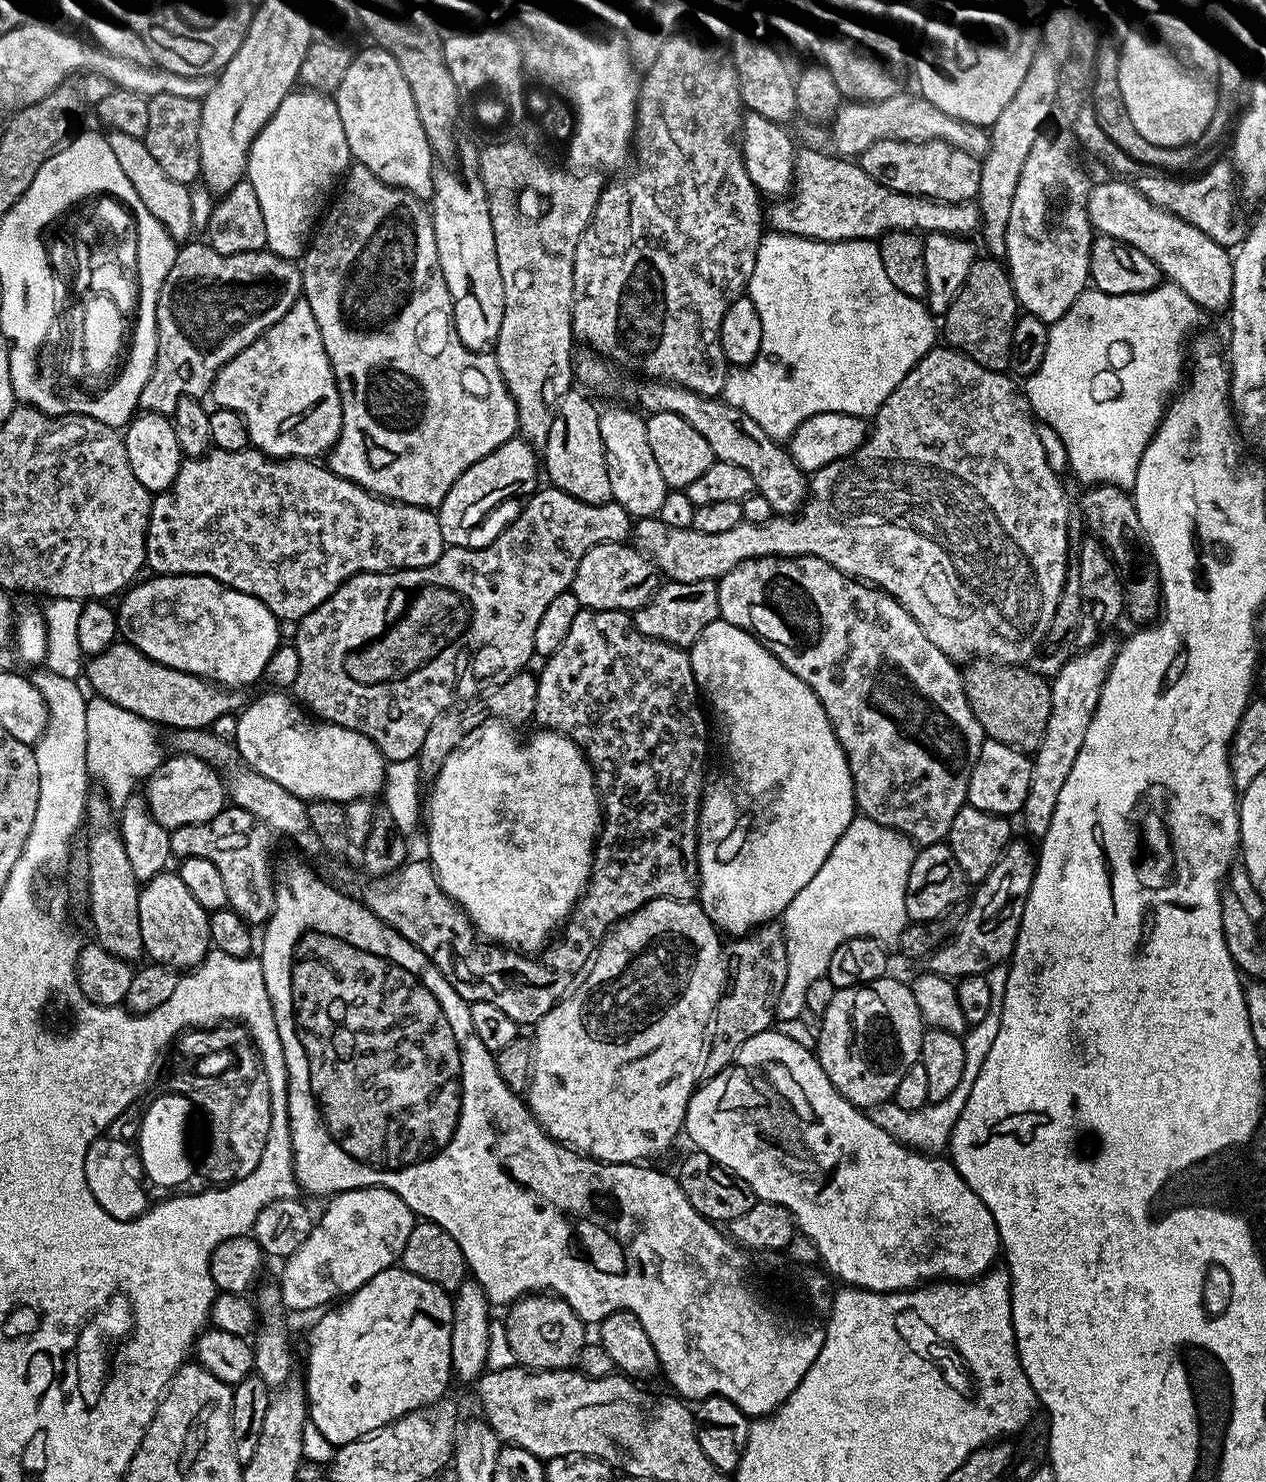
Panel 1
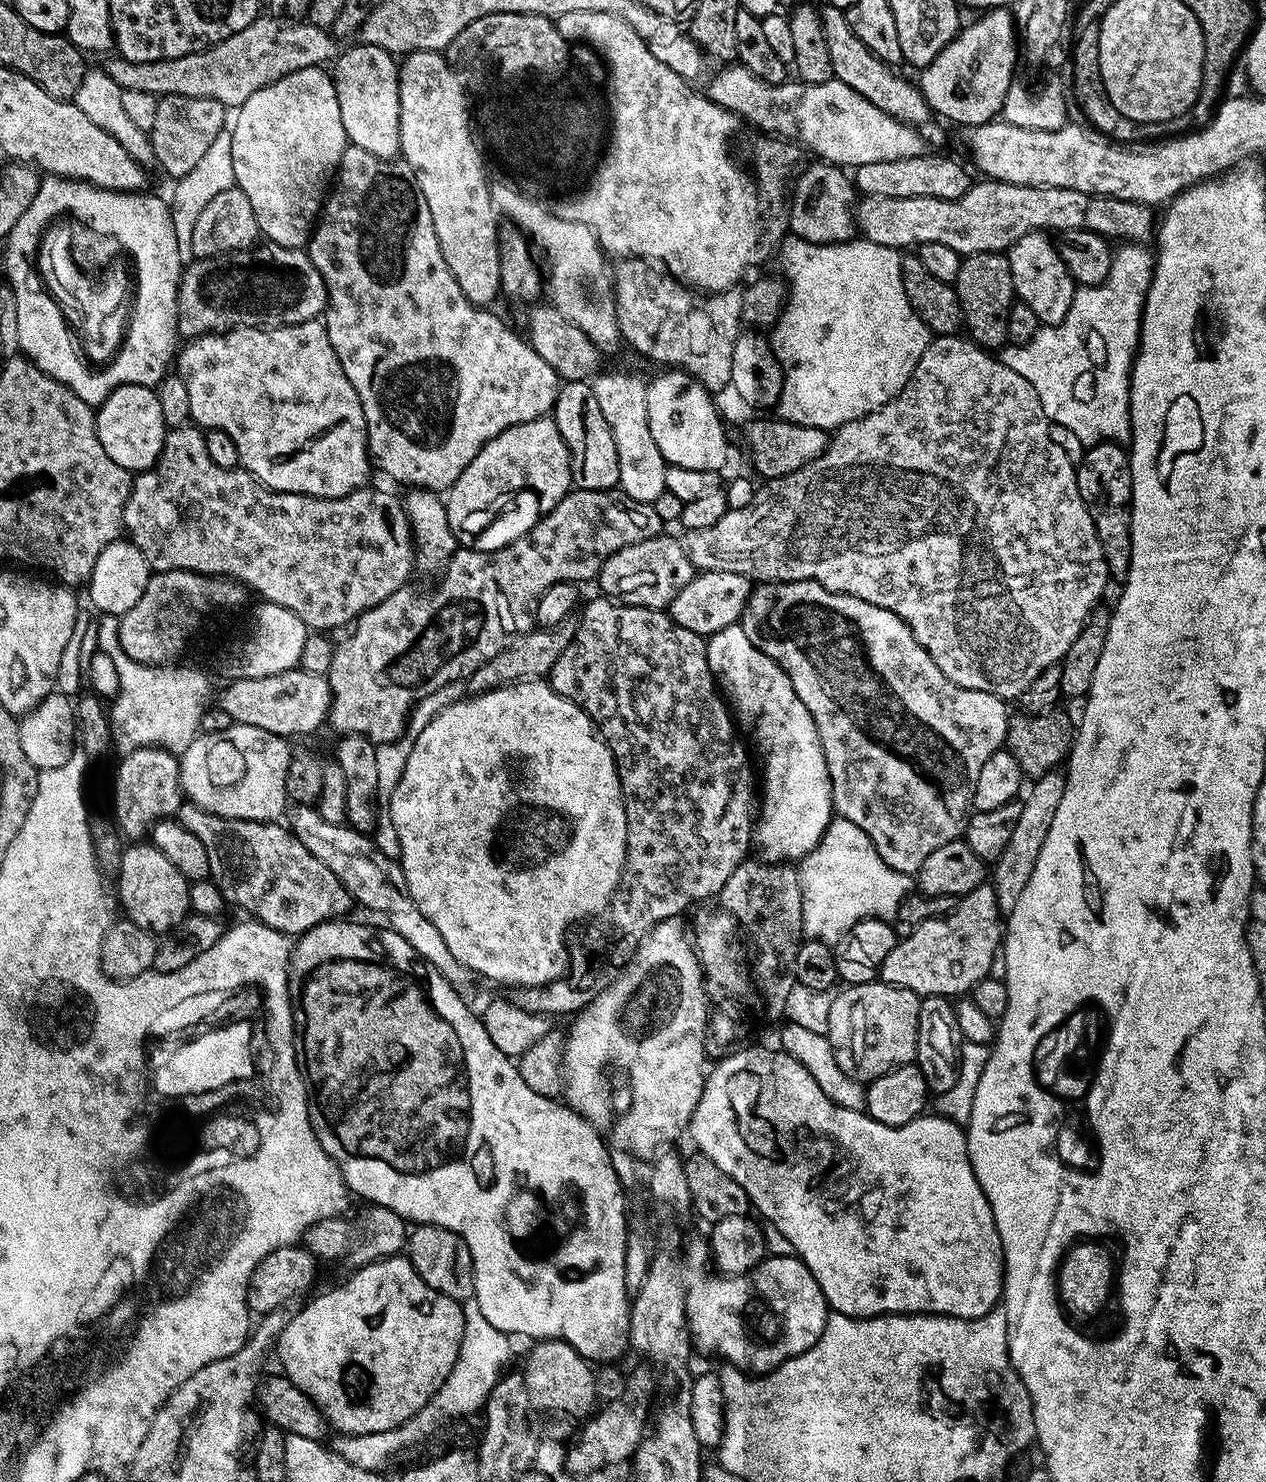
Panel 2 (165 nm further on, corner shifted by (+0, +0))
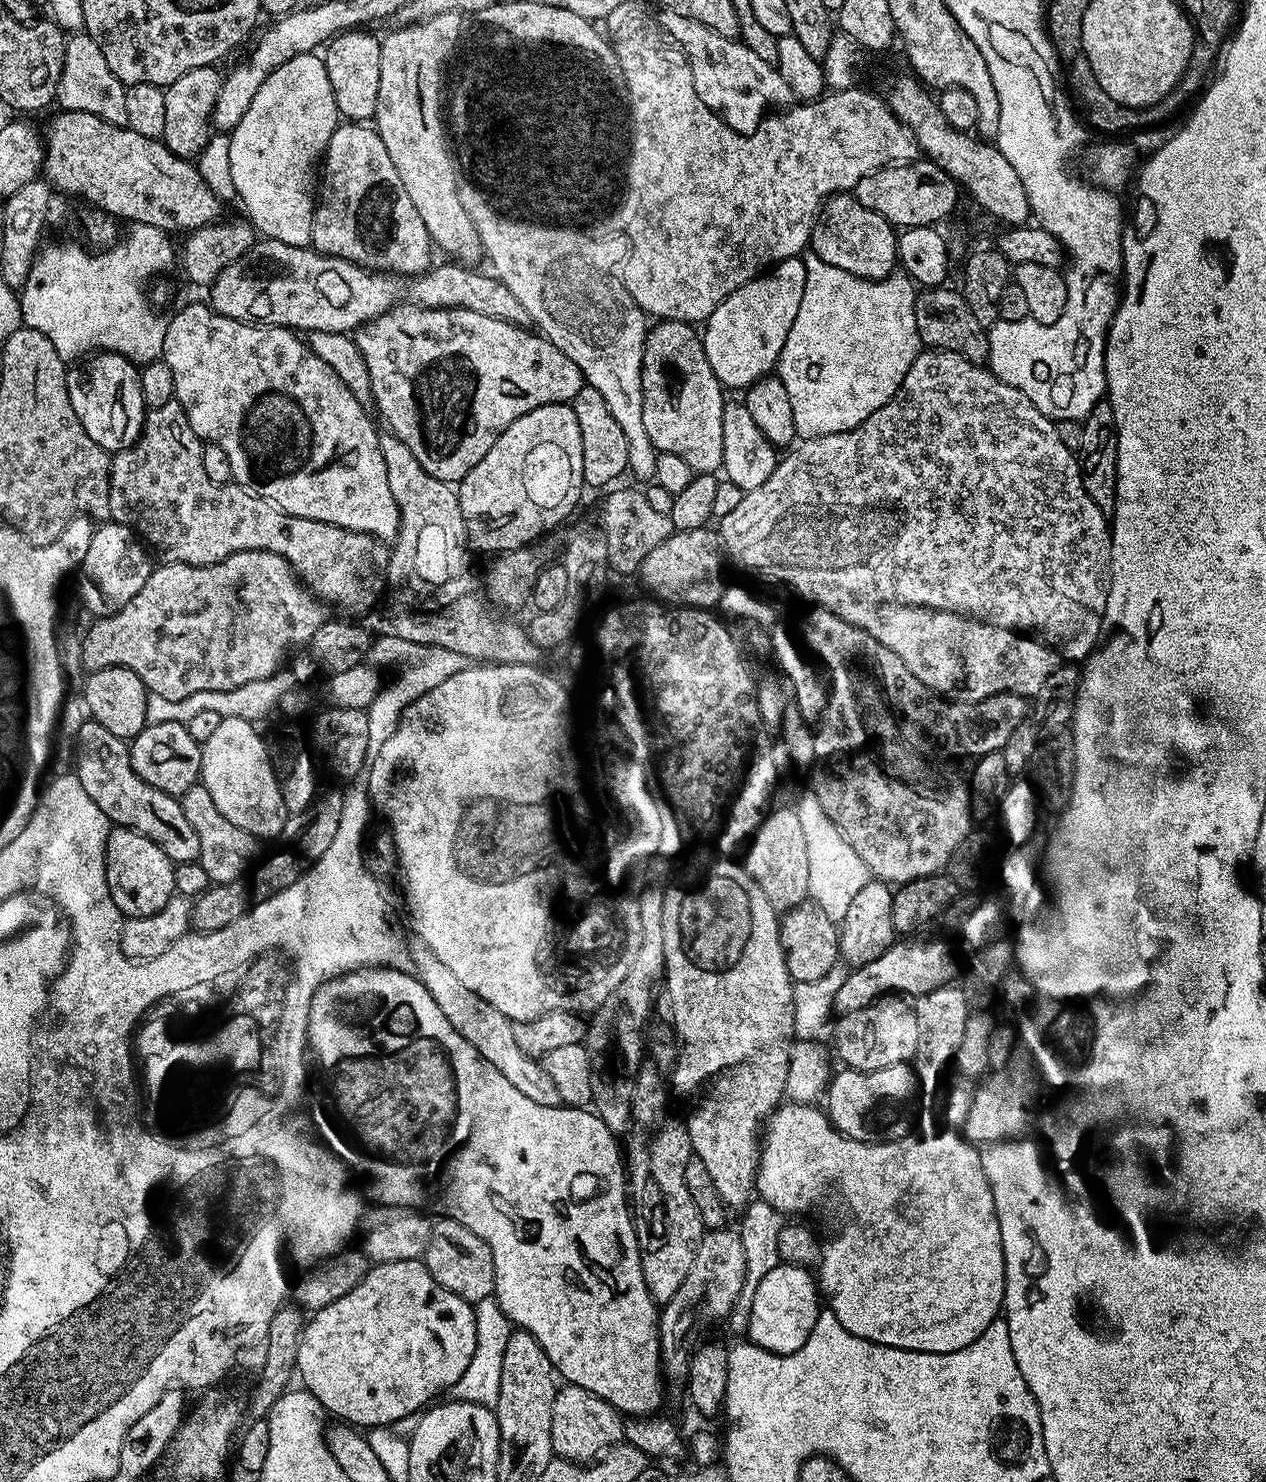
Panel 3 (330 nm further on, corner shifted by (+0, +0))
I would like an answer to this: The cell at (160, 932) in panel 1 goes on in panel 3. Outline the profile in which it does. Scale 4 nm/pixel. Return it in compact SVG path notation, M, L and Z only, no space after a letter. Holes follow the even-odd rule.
M113 827L108 833L108 846L104 850L104 861L106 862L106 882L110 886L110 898L114 898L114 906L128 918L134 916L153 916L170 902L176 887L174 886L174 865L170 857L162 854L150 838L138 834L132 828Z

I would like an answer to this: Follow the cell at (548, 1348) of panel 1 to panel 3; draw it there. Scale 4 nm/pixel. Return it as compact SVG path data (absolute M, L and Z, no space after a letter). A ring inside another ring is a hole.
M565 1383L553 1399L553 1421L550 1425L553 1453L559 1459L585 1465L624 1440L625 1417L615 1406L582 1390L582 1386Z

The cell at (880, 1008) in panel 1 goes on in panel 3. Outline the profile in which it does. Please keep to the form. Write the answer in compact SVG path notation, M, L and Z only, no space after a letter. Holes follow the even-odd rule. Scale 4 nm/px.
M900 994L881 996L870 1006L862 1006L853 1012L845 1012L835 1021L834 1052L840 1055L841 1065L856 1068L860 1072L882 1070L886 1066L906 1064L916 1059L918 1050L918 1014L915 1003Z

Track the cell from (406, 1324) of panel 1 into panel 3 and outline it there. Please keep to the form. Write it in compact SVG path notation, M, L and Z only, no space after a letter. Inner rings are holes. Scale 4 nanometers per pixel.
M423 1259L372 1264L366 1278L362 1278L350 1294L307 1317L300 1333L296 1372L299 1379L300 1376L304 1379L303 1387L311 1399L323 1411L325 1408L333 1412L336 1418L349 1425L376 1430L394 1425L395 1420L415 1417L425 1405L439 1397L436 1396L439 1392L447 1393L452 1389L454 1382L462 1378L466 1366L470 1366L475 1345L476 1313L473 1305L438 1286L430 1270L426 1270Z

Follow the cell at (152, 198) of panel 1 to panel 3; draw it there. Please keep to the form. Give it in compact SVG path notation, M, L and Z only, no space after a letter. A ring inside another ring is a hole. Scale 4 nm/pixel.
M83 30L67 37L55 103L65 112L85 112L111 124L126 125L126 85L106 66L106 57L98 50L98 42Z

